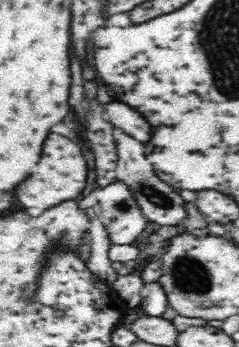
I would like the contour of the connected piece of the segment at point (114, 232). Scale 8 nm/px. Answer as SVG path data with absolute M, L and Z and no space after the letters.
M95 180L90 194L79 203L82 209L98 207L111 226L111 243L137 245L136 239L149 222L132 190L120 180L110 185L98 185Z

